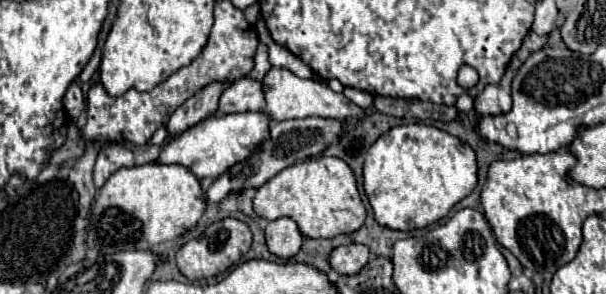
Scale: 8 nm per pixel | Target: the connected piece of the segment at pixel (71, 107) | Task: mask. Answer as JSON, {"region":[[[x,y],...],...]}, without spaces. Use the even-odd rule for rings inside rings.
{"region":[[[74,81],[74,83],[70,85],[70,89],[66,91],[66,95],[64,96],[64,107],[66,107],[68,115],[70,115],[74,121],[78,119],[78,115],[80,115],[82,109],[86,107],[86,98],[76,81]]]}

